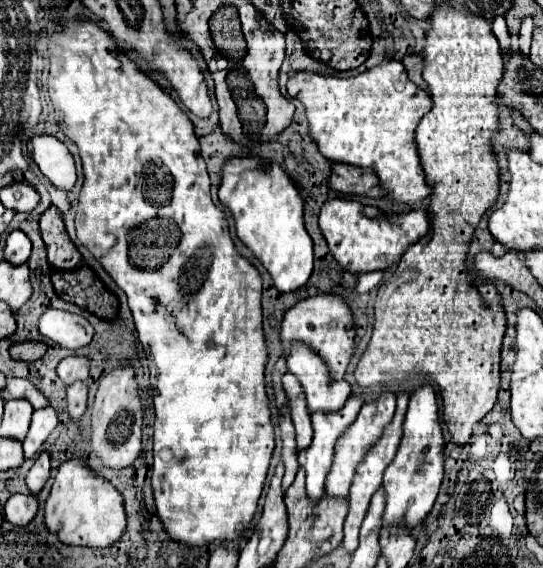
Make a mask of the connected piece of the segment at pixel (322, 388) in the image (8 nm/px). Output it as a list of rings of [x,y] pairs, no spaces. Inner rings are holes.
[[[295,343],[287,359],[287,369],[299,379],[309,413],[335,413],[343,409],[351,395],[351,385],[343,381],[331,381],[327,365],[309,347]]]

